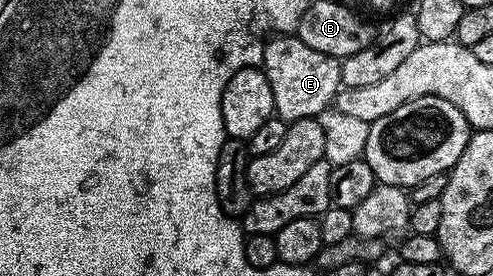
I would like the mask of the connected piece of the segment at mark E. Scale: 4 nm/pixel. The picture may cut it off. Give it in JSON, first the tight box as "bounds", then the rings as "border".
{"bounds":[261,33,343,123],"border":[[[279,33],[268,38],[263,45],[261,69],[267,75],[269,89],[273,89],[275,115],[288,123],[322,116],[322,111],[334,104],[341,90],[343,78],[339,64],[340,60],[329,53],[317,53],[317,49],[305,45],[298,34]]]}

